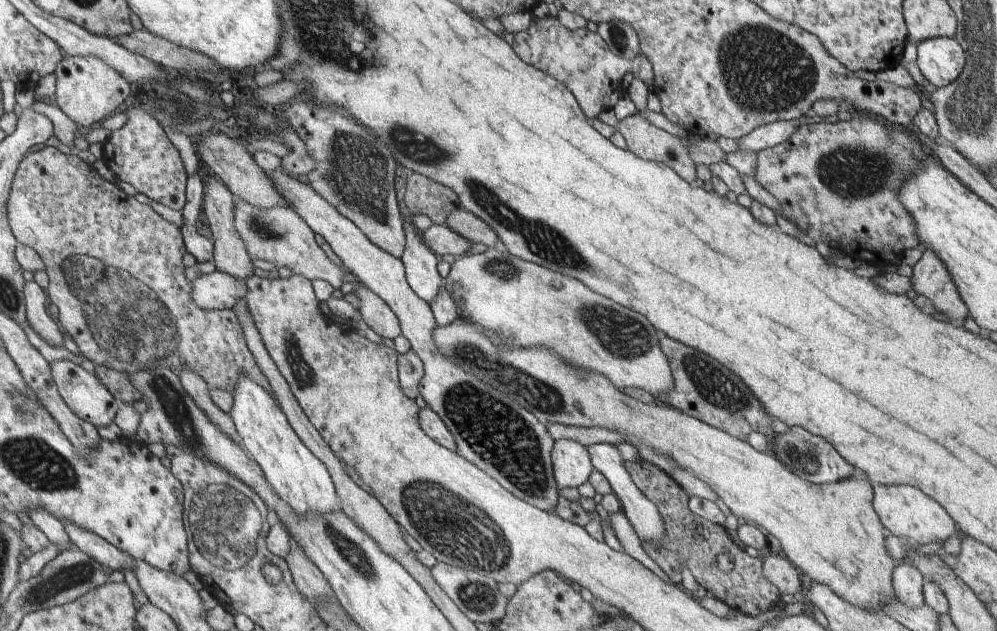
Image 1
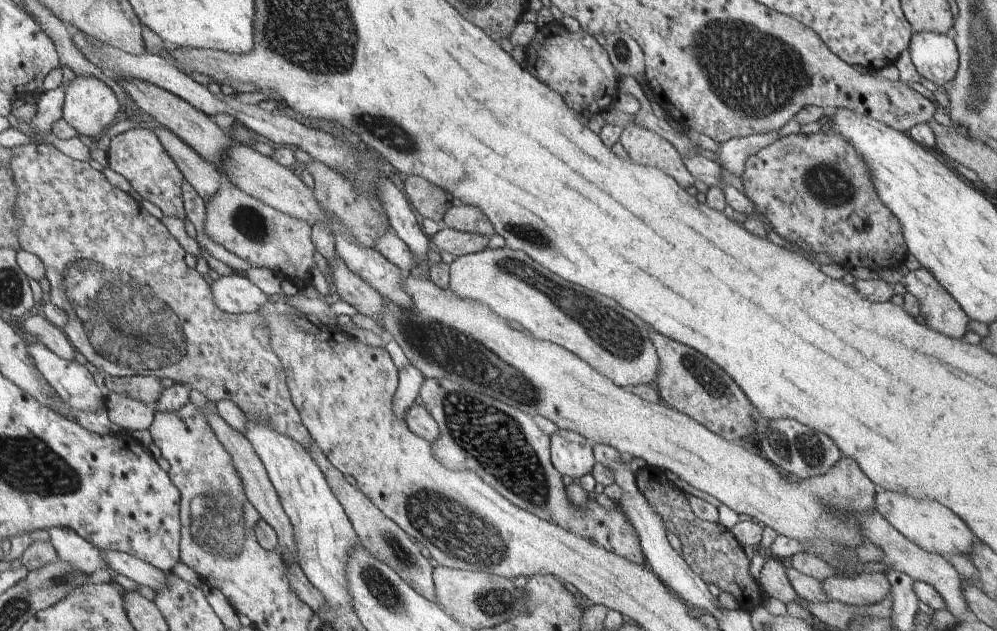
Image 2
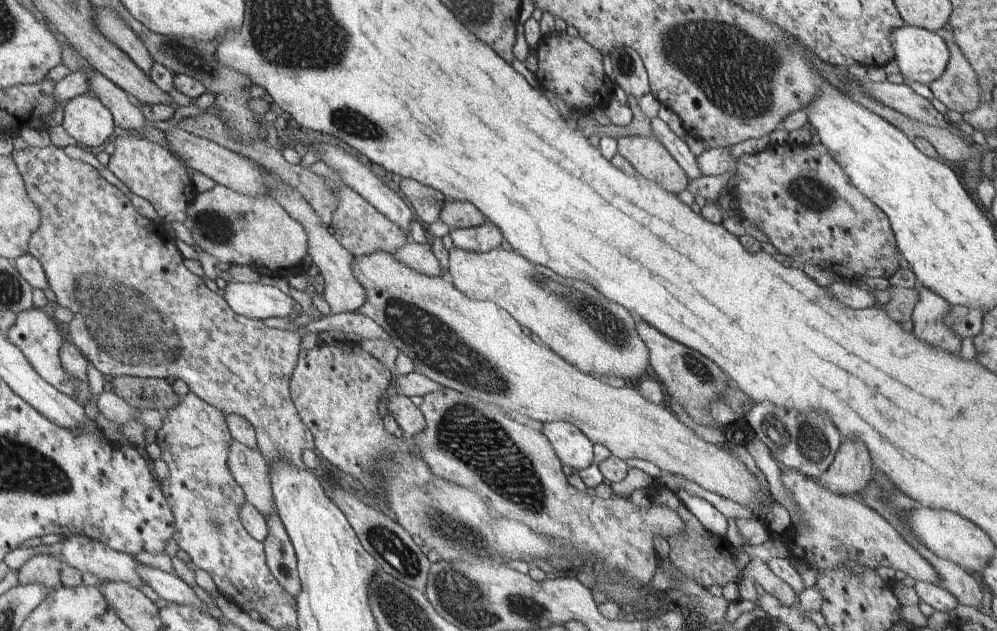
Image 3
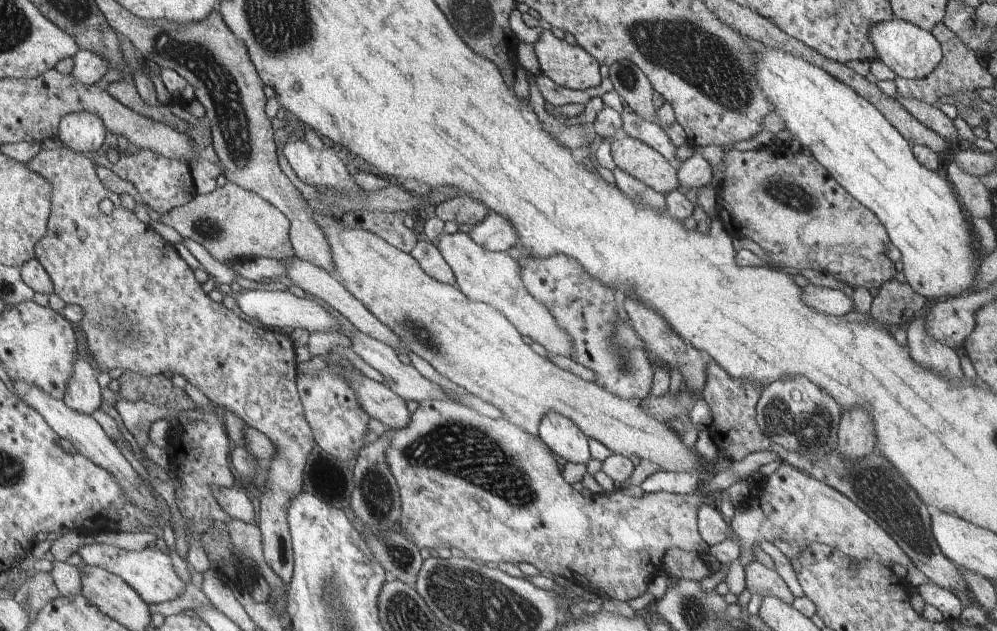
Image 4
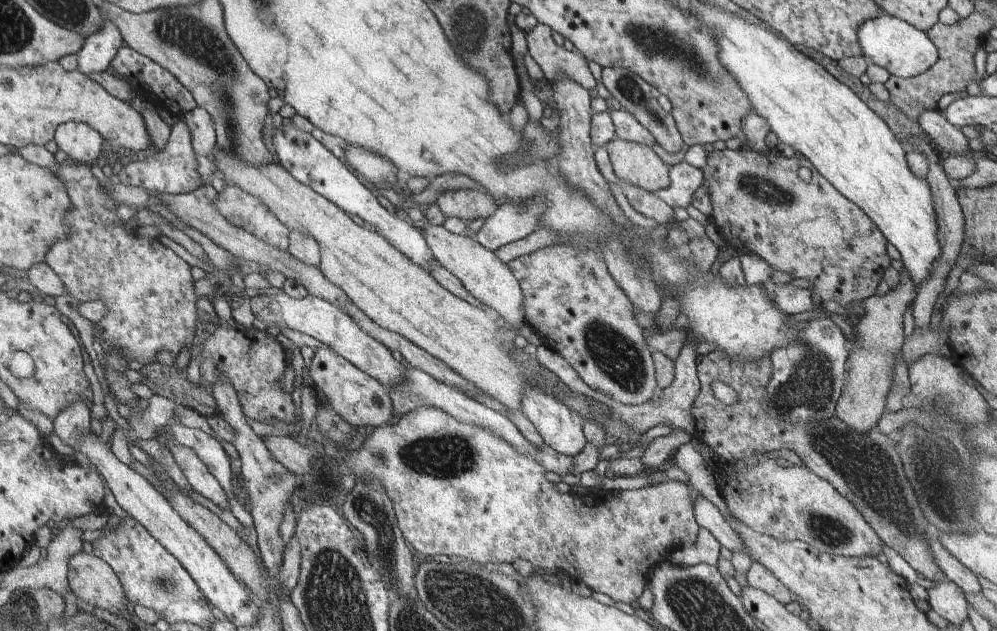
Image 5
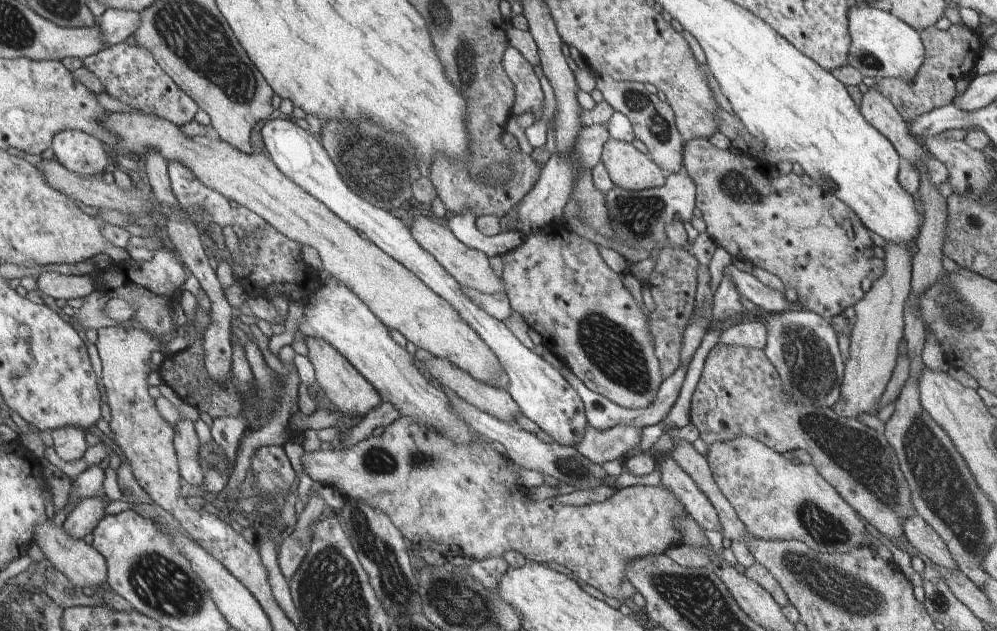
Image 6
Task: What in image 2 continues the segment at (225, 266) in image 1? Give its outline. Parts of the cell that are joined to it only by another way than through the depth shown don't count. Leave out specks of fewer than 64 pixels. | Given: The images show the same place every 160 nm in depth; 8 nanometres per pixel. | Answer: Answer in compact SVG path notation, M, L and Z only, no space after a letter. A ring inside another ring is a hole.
M163 125L150 130L157 134L165 151L173 158L190 186L198 192L205 202L214 193L217 193L223 178L212 163L205 161L183 140L180 140L179 136Z

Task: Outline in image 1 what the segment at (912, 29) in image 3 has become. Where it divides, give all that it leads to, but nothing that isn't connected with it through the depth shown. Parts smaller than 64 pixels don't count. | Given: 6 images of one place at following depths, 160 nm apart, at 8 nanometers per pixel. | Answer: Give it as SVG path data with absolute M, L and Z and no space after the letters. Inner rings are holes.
M938 37L917 45L918 68L935 87L951 84L964 71L966 54L955 38Z

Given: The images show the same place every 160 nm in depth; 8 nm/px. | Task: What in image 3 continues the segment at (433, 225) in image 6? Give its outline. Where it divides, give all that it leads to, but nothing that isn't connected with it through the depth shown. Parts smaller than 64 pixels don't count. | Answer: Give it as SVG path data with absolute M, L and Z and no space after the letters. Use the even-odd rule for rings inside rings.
M458 247L451 248L449 250L449 271L447 278L452 281L453 285L461 292L465 293L470 299L475 301L492 301L495 302L498 306L505 308L520 324L522 328L528 328L533 333L536 333L536 336L540 337L543 344L550 347L556 354L559 354L566 362L569 362L571 365L574 365L577 369L580 369L583 373L586 374L598 374L598 376L605 374L614 374L618 377L622 377L628 383L636 384L637 381L645 376L645 368L649 364L649 350L648 347L644 344L644 341L640 338L636 330L636 322L632 319L630 312L627 308L616 304L614 301L607 299L600 291L597 291L594 287L591 287L589 284L584 284L584 282L576 282L580 284L576 291L568 291L568 288L564 288L562 284L558 284L554 280L544 276L534 268L534 265L531 262L528 262L526 258L520 256L518 253L508 250L504 250L503 247L496 247L491 251L485 253L477 253L474 251L464 250ZM570 298L574 298L577 301L576 307L578 308L577 312L572 312L566 305L566 301Z

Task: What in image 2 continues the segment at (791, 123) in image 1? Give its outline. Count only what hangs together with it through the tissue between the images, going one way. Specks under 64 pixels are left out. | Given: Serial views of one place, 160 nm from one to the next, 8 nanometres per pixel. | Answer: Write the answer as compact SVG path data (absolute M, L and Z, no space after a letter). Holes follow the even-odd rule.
M777 131L749 137L732 137L720 143L719 150L715 152L718 158L716 162L733 174L736 180L740 180L747 158L765 146L771 145L778 138Z

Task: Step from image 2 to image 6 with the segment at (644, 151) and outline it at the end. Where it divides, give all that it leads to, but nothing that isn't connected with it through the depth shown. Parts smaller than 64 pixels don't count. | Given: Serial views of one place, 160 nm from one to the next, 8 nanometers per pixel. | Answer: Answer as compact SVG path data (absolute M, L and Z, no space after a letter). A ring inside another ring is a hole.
M609 138L601 150L601 161L612 182L627 191L661 187L666 173L632 143Z

